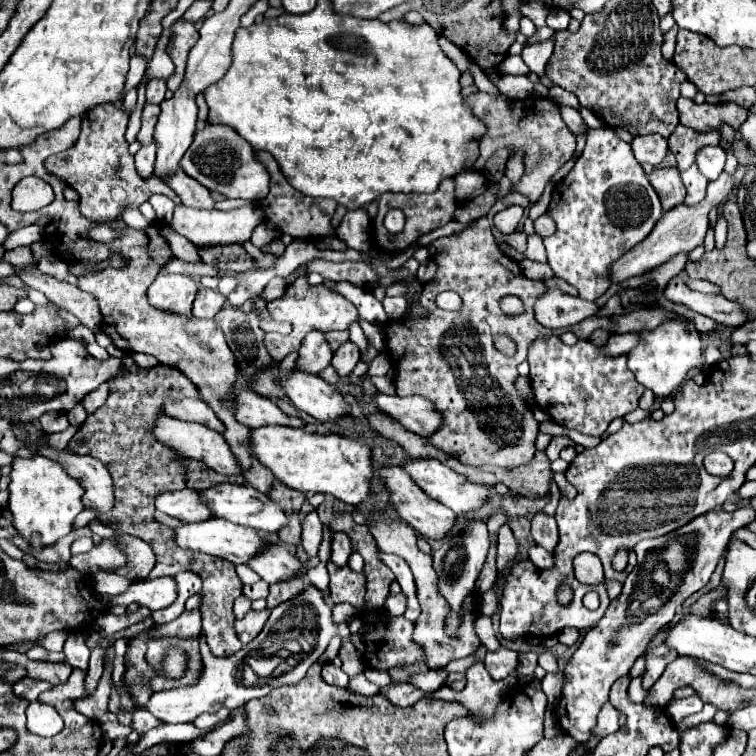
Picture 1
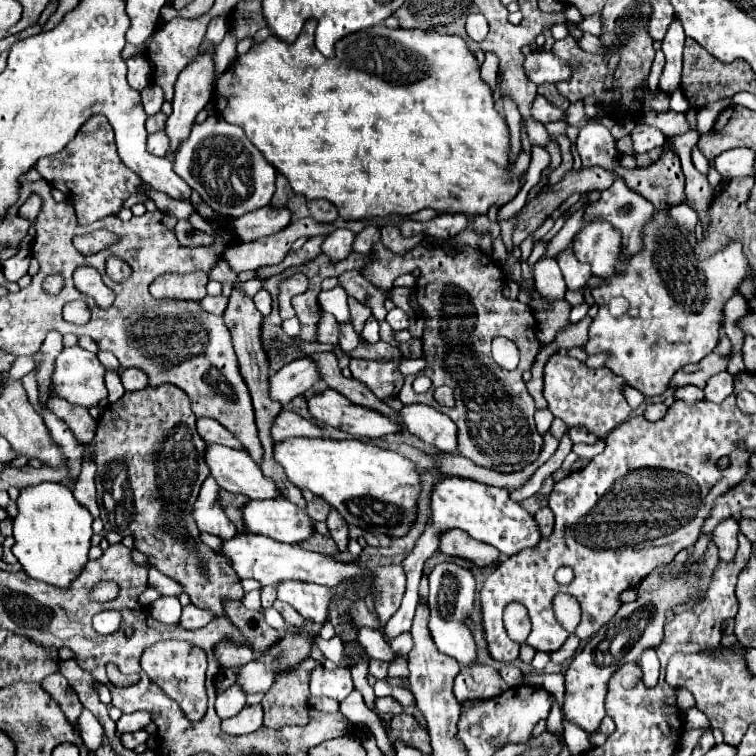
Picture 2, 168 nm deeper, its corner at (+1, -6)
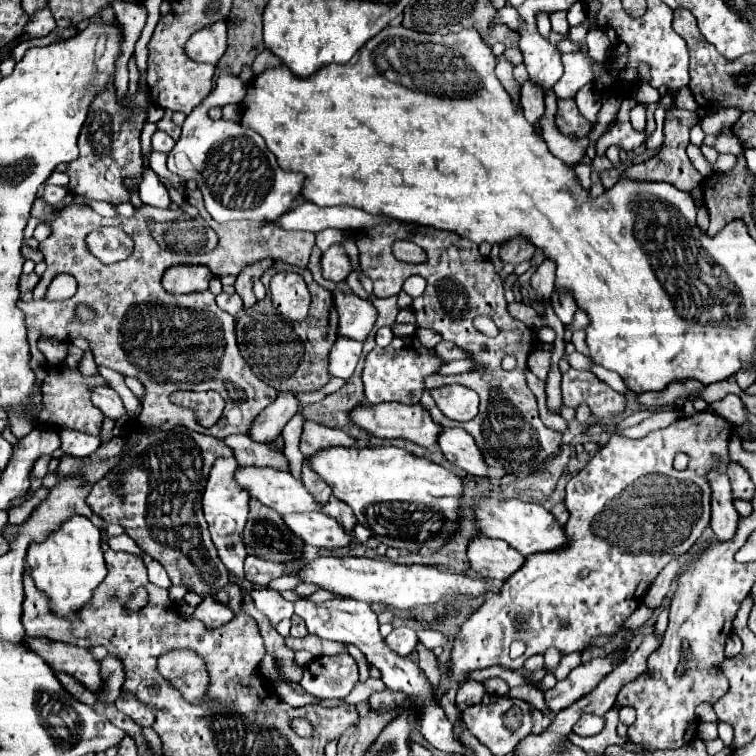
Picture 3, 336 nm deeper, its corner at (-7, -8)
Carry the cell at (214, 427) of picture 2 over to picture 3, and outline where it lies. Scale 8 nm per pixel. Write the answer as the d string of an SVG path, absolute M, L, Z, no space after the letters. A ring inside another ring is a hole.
M227 435L223 441L227 447L231 447L239 465L259 465L259 467L275 467L287 471L289 461L285 459L285 455L275 453L263 443L251 441L249 435Z

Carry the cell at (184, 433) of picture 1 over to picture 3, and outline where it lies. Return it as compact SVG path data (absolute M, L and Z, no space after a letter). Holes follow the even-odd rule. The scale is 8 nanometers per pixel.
M239 467L235 471L235 481L253 499L275 509L281 515L295 511L317 511L317 503L291 473L273 467Z

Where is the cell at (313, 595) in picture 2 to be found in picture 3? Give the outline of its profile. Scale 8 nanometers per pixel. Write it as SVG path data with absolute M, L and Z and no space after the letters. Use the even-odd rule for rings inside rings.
M333 597L330 601L320 604L311 601L311 599L297 599L295 601L295 615L299 615L305 621L307 631L311 635L317 635L321 639L339 641L339 643L355 643L365 653L369 665L373 665L381 671L383 683L391 691L401 691L411 699L411 703L415 705L415 713L419 715L417 727L419 727L421 735L433 747L437 747L439 751L445 751L445 753L459 753L459 755L471 753L453 737L453 725L445 717L445 713L439 705L439 699L435 697L435 689L429 683L429 679L425 677L425 673L421 671L419 663L413 661L411 657L399 657L391 649L387 649L387 645L383 643L383 637L379 633L377 615L371 611L371 607L367 603L355 601L355 599L341 599L341 597Z

